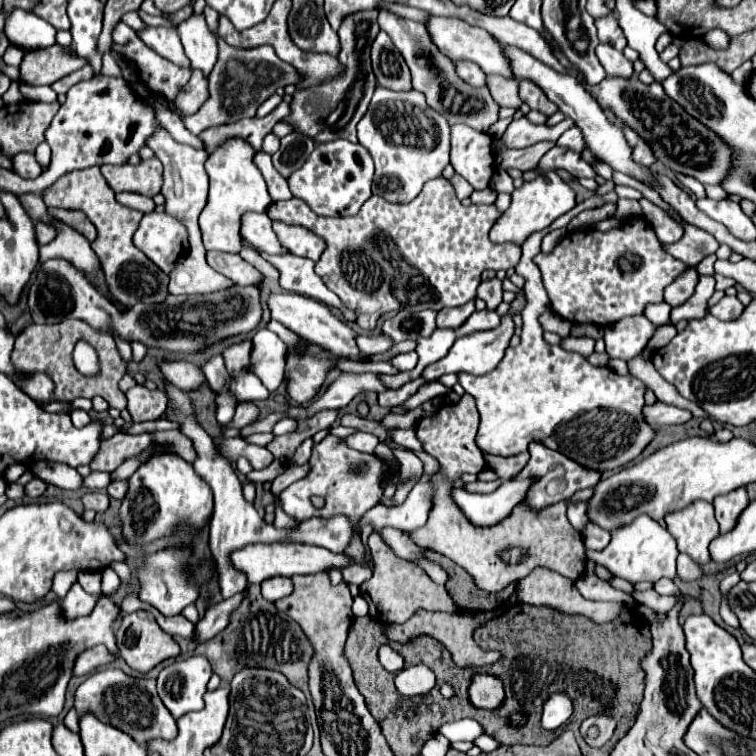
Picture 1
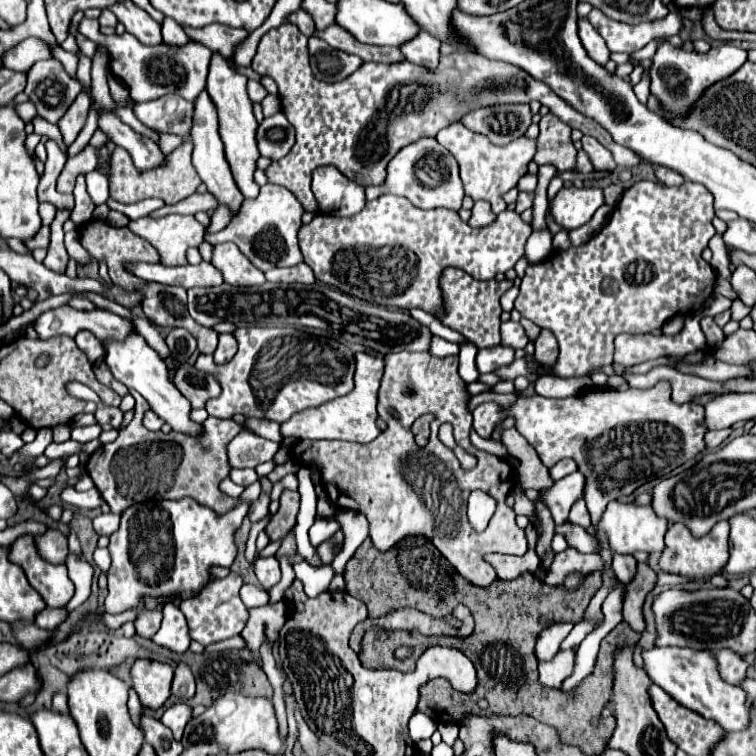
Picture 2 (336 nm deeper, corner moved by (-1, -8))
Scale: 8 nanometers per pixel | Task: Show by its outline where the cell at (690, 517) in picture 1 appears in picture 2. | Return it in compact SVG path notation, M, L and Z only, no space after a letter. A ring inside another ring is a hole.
M725 520L717 522L713 526L713 530L703 536L703 538L695 538L687 526L683 524L673 524L667 534L665 534L665 550L661 554L661 568L665 572L671 572L671 574L685 574L685 576L691 576L691 578L709 578L713 574L717 574L721 570L721 566L725 566L727 558L729 558L729 524Z

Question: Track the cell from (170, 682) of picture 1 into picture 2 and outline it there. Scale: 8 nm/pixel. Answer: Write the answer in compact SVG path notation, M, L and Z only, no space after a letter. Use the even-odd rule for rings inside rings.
M175 702L173 706L169 706L161 718L161 722L165 726L169 726L173 730L173 736L175 740L181 740L181 734L183 734L183 728L185 724L191 720L191 706L185 704L185 702Z

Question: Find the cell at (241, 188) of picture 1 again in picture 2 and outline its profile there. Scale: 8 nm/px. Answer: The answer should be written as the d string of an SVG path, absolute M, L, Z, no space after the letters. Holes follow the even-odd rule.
M213 54L211 66L209 66L209 78L207 78L207 92L217 106L219 136L223 140L225 158L231 166L231 174L235 178L235 184L245 198L257 198L259 186L253 178L253 172L257 168L257 158L261 154L257 150L257 140L255 140L257 120L253 116L253 102L249 100L249 94L247 94L247 78L243 74L237 74L235 70L229 70L229 64L225 62L223 56Z

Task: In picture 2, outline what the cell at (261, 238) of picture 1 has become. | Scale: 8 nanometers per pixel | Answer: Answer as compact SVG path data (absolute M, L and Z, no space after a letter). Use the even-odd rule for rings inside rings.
M203 90L197 98L195 98L195 112L193 112L193 126L189 130L191 142L195 144L193 150L193 166L197 170L197 174L201 176L203 184L207 186L207 192L215 196L219 206L227 206L231 210L233 216L239 214L241 204L243 204L243 196L237 190L237 184L233 182L233 176L229 174L229 164L225 162L225 154L223 154L223 146L221 146L221 138L217 132L217 110L209 98L209 94Z

